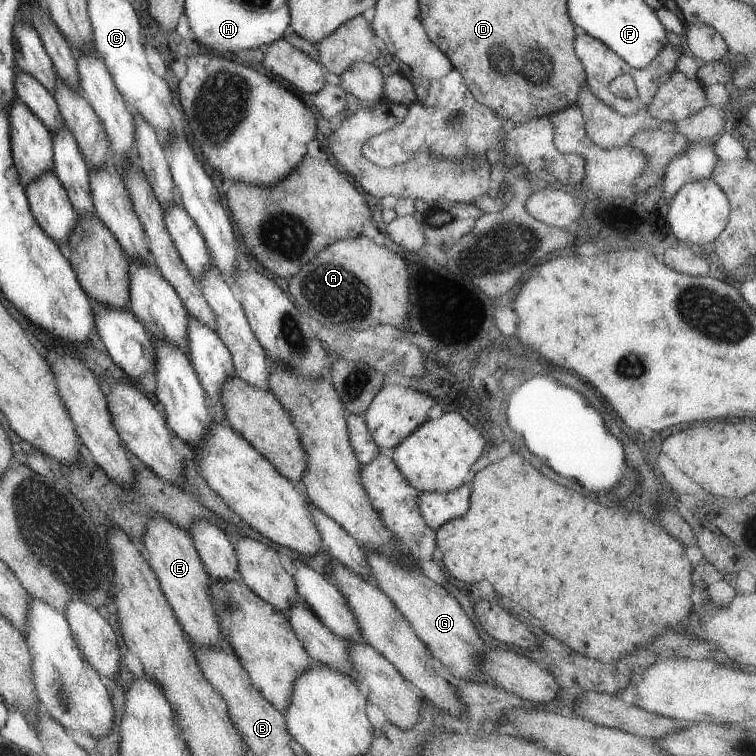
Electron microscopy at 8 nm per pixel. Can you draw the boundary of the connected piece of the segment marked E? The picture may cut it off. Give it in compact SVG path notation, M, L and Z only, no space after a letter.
M155 515L146 522L141 542L149 554L149 566L155 573L161 592L187 640L195 647L225 648L226 643L220 637L220 624L209 594L210 576L200 561L187 528Z

